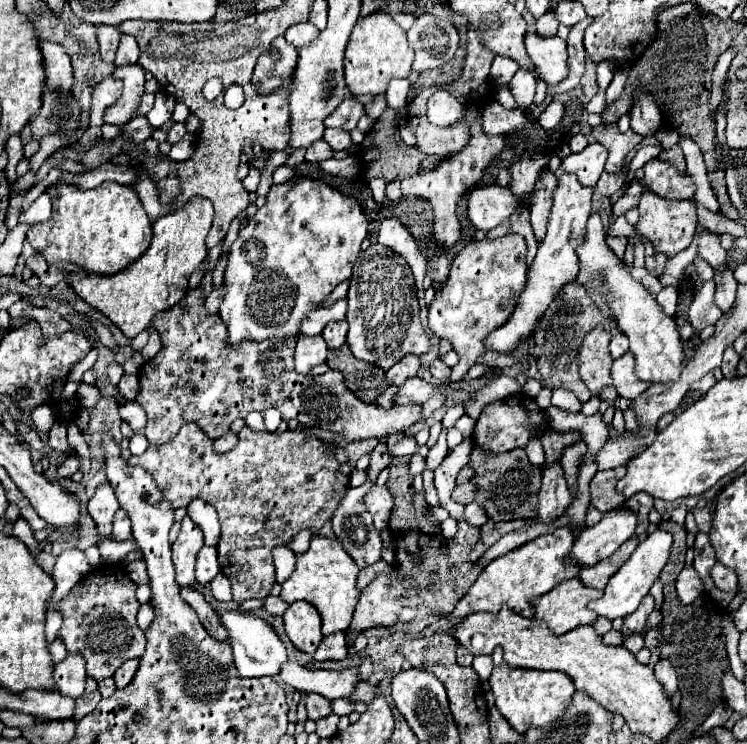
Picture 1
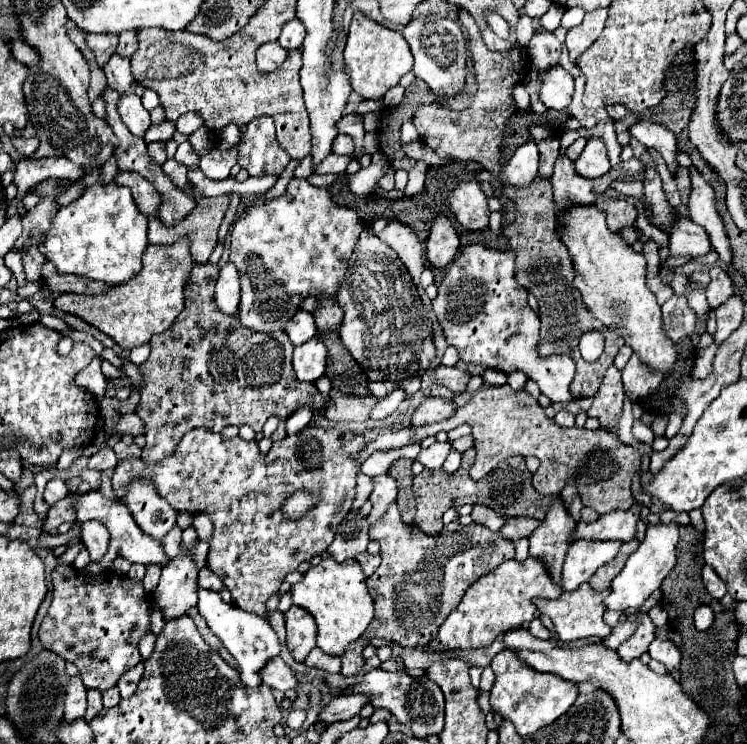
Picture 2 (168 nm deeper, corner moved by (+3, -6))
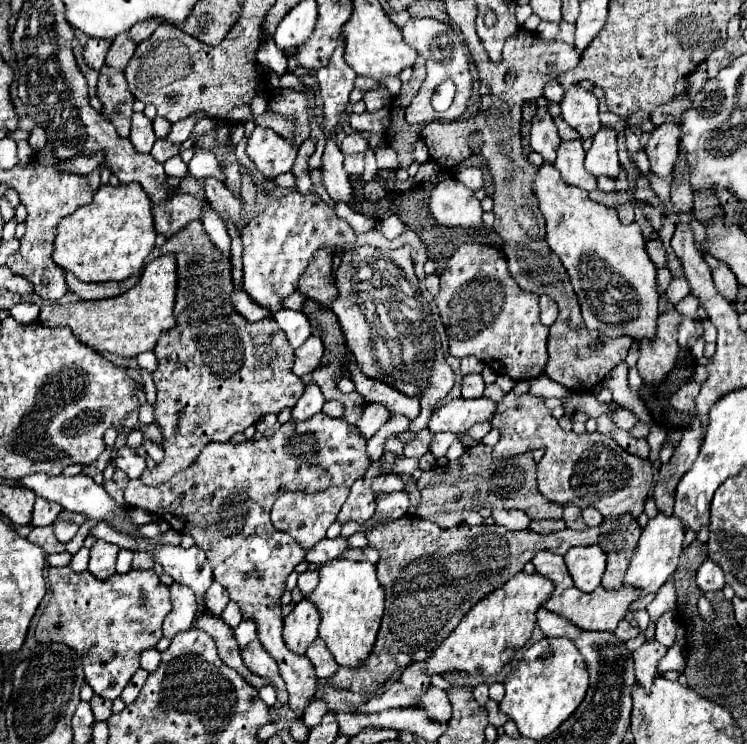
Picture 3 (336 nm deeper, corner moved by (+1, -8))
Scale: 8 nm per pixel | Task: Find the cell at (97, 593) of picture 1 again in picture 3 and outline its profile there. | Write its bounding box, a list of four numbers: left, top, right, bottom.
[36,566,170,700]

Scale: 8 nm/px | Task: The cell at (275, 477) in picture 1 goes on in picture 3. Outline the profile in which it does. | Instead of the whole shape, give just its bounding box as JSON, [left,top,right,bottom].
[124,412,370,716]

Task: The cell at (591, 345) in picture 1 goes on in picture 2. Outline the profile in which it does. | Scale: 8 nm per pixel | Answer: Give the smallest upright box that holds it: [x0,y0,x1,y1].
[588,366,624,432]

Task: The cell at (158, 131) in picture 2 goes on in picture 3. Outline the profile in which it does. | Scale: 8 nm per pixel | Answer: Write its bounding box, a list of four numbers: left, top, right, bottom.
[166,112,206,144]

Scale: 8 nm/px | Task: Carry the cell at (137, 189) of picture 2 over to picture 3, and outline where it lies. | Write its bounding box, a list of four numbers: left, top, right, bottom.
[152,192,208,238]

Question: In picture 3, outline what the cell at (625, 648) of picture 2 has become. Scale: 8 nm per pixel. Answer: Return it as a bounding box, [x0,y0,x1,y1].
[634,640,668,692]

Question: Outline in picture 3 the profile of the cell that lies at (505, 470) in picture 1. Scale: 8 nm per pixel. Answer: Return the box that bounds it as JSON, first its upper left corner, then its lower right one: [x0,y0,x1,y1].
[416,444,562,528]

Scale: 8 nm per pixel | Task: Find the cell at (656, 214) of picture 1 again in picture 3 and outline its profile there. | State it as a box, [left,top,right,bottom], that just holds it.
[646,118,680,178]

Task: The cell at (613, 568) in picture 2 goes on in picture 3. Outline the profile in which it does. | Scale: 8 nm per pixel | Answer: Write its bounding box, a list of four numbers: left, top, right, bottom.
[598,516,642,590]

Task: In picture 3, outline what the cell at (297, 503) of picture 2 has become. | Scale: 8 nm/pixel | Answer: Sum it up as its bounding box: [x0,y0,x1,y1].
[272,488,350,548]

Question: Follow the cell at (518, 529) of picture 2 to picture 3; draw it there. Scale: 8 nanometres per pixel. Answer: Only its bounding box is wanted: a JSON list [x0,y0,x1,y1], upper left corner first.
[530,520,566,534]

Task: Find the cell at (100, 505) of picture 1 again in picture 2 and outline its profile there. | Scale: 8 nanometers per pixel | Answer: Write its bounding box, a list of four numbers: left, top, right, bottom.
[82,520,110,560]

